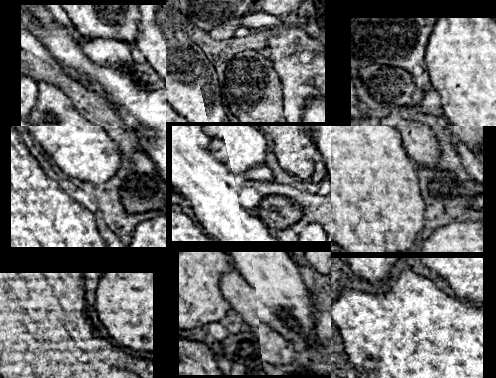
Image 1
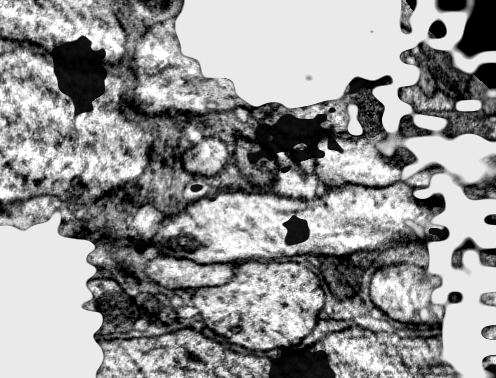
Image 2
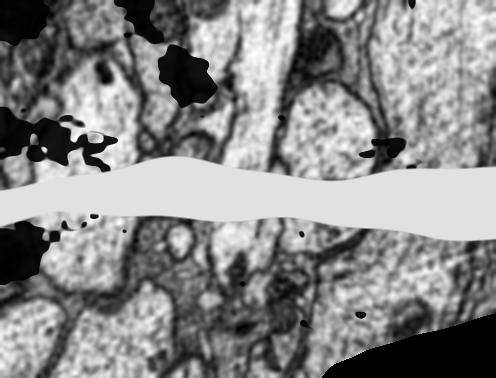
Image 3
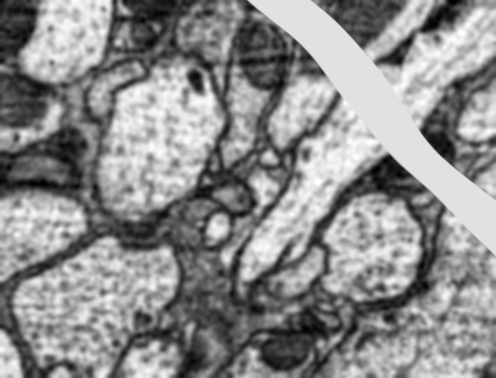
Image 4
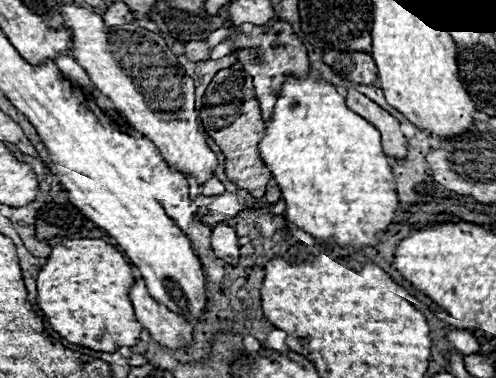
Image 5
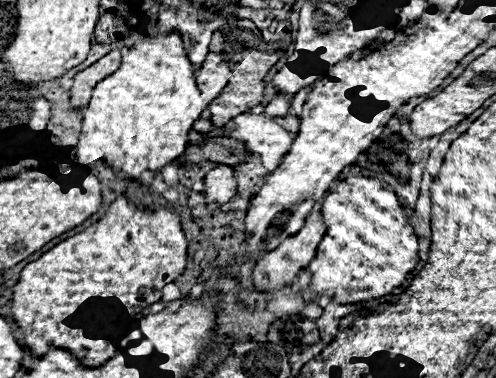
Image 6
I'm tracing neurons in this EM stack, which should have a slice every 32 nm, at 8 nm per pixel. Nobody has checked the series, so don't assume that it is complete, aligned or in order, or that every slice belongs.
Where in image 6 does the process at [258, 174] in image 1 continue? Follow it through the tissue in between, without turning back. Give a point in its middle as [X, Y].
[280, 106]

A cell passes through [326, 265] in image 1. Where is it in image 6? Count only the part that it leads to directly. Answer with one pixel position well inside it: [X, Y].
[219, 184]

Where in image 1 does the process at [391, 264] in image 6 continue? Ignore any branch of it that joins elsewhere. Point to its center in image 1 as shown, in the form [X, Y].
[144, 298]

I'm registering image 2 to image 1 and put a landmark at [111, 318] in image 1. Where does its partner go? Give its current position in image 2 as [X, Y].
[278, 338]

